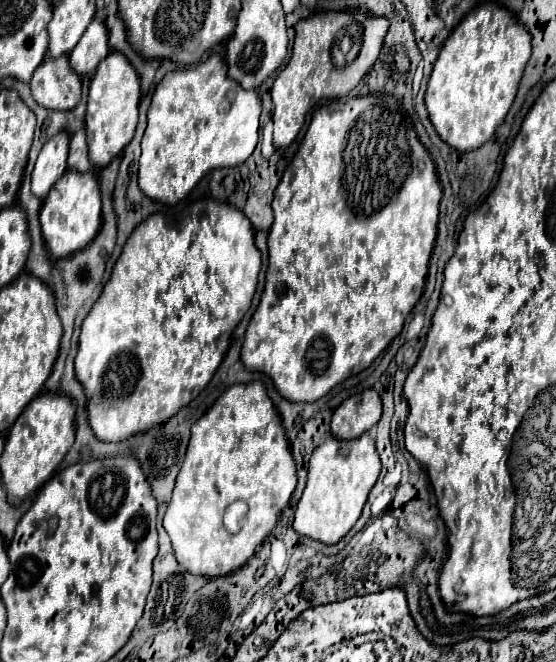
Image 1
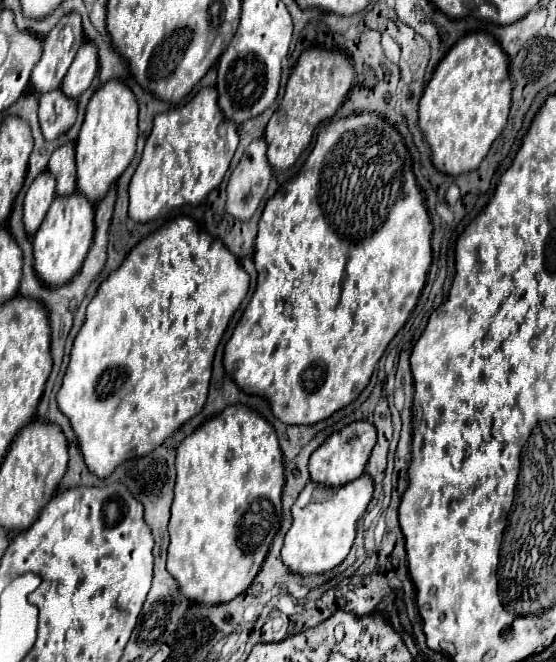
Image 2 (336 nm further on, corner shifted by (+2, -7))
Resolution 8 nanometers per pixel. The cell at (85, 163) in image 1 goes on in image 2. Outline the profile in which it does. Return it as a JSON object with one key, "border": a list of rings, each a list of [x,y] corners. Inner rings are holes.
{"border":[[[61,145],[49,159],[47,171],[57,179],[57,195],[69,195],[77,191],[77,169],[75,169],[75,145]]]}

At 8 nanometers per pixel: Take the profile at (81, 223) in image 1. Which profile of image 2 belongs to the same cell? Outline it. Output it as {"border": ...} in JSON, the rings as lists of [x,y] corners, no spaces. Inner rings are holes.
{"border":[[[83,193],[69,197],[55,197],[39,231],[33,237],[33,259],[35,271],[47,285],[65,285],[79,271],[93,243],[93,203]]]}

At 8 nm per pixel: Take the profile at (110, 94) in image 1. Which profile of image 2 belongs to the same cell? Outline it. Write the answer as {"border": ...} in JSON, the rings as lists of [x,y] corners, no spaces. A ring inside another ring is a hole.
{"border":[[[107,81],[101,85],[85,111],[85,121],[75,141],[77,153],[77,187],[89,197],[91,203],[101,201],[109,187],[119,179],[119,175],[129,167],[135,155],[137,143],[137,99],[133,91],[121,81]]]}

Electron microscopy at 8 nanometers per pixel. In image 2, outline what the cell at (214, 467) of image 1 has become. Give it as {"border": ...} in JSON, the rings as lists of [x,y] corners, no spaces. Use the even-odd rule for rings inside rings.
{"border":[[[231,405],[219,415],[207,419],[199,429],[187,435],[175,459],[175,499],[169,521],[169,553],[167,571],[177,581],[185,599],[205,605],[229,603],[241,595],[271,547],[271,541],[281,525],[281,491],[285,485],[283,453],[275,429],[251,407]]]}

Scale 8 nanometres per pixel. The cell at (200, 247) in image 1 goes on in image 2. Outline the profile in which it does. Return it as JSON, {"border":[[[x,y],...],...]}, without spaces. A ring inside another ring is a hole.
{"border":[[[177,217],[177,219],[169,221],[167,225],[159,227],[157,231],[153,231],[151,235],[147,235],[141,243],[137,243],[129,251],[129,255],[123,259],[123,263],[99,285],[97,295],[91,299],[91,303],[87,307],[85,323],[83,323],[79,335],[75,337],[75,343],[73,343],[73,349],[71,349],[71,361],[69,361],[67,371],[65,371],[61,391],[57,395],[59,409],[71,421],[71,427],[77,435],[83,459],[85,459],[91,473],[95,473],[97,477],[107,477],[123,461],[133,459],[133,457],[143,457],[143,455],[151,453],[173,431],[177,431],[185,421],[189,421],[191,417],[195,417],[203,409],[205,399],[207,399],[207,391],[209,391],[209,379],[211,379],[211,371],[213,371],[211,367],[213,367],[215,349],[217,349],[233,313],[237,311],[237,307],[245,299],[247,291],[249,291],[249,275],[239,265],[237,257],[225,247],[225,243],[221,239],[209,235],[199,223],[195,223],[189,217]]]}

